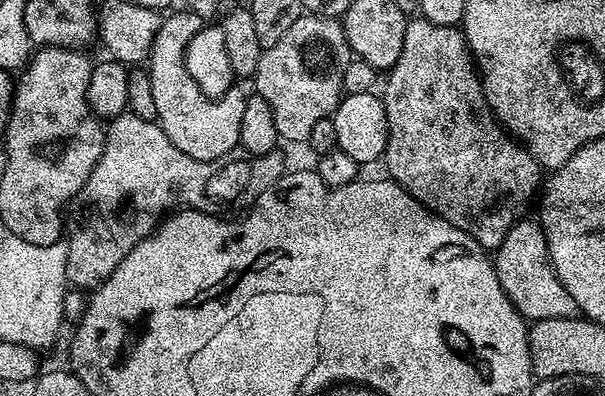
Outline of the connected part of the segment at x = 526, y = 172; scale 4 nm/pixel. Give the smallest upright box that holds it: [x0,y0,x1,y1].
[382,16,542,250]

